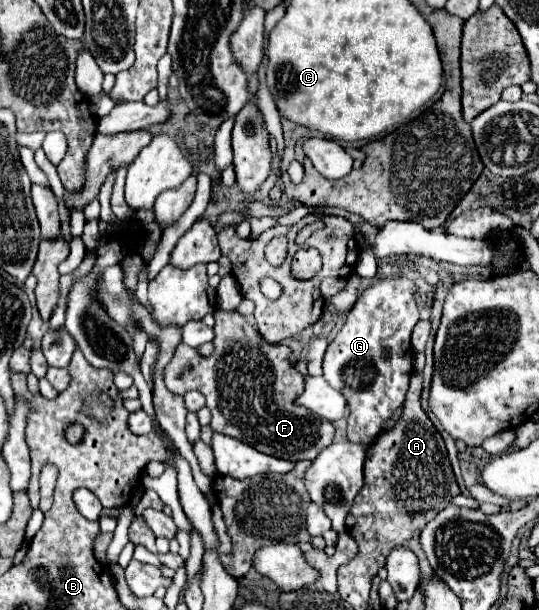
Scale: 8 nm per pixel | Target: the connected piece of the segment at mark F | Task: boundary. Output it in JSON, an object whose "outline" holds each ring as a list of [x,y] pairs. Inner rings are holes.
{"outline":[[[216,308],[214,318],[214,354],[202,358],[198,350],[180,344],[164,372],[168,390],[174,394],[184,394],[192,388],[200,390],[212,412],[210,426],[214,432],[238,438],[258,452],[276,458],[292,462],[314,460],[332,444],[334,426],[296,404],[296,398],[304,390],[304,376],[290,362],[292,348],[266,342],[236,310],[226,312]]]}

